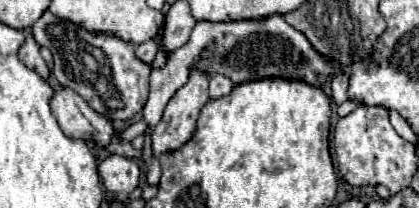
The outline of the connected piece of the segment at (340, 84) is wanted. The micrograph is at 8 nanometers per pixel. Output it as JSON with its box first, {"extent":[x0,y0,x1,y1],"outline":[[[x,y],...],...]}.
{"extent":[332,66,348,104],"outline":[[[344,66],[344,72],[332,80],[332,100],[334,100],[336,104],[346,102],[346,98],[348,98],[348,96],[346,96],[346,84],[348,84],[348,80],[346,80],[346,68],[348,68],[348,66]]]}

